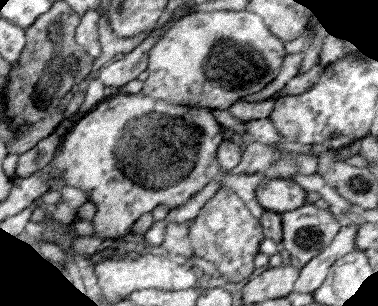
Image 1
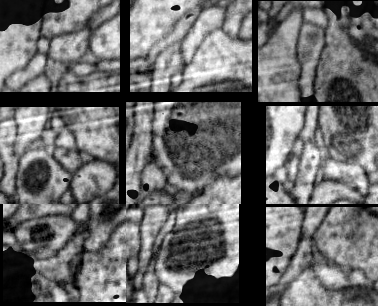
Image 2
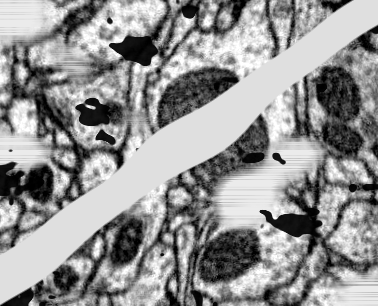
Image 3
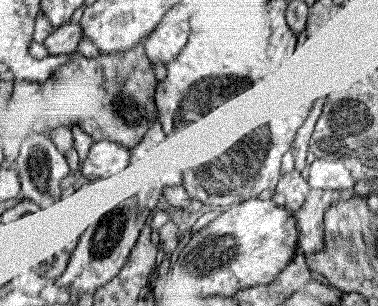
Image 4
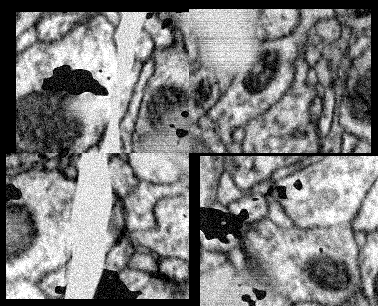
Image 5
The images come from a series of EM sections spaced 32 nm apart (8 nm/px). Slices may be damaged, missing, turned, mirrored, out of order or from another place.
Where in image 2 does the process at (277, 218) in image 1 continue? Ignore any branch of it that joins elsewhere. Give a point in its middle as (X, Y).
(71, 161)

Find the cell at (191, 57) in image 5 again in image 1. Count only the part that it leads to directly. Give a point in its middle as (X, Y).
(369, 235)

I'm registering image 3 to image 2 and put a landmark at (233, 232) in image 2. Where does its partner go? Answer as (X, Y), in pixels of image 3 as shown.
(268, 242)

